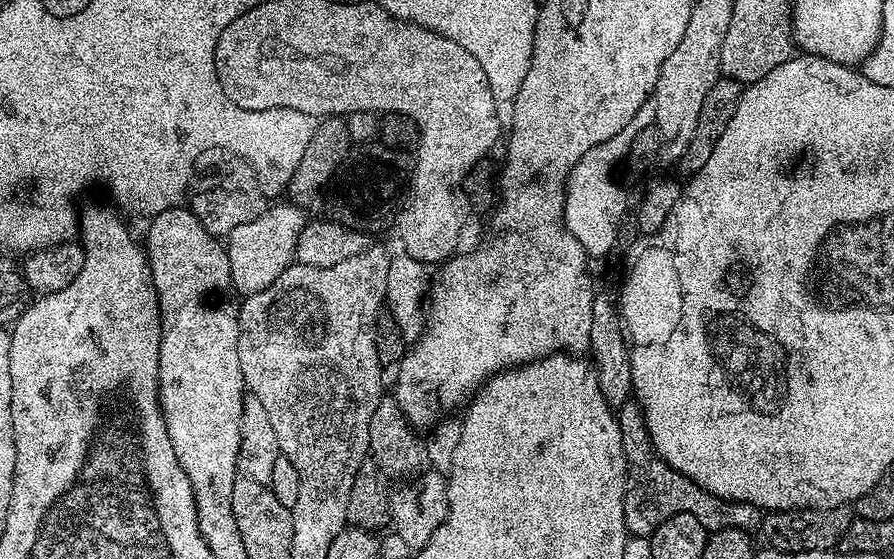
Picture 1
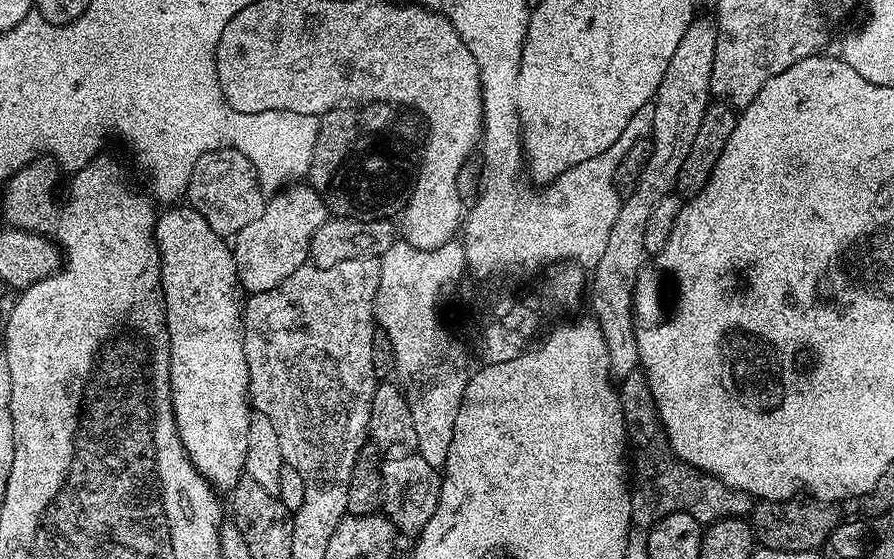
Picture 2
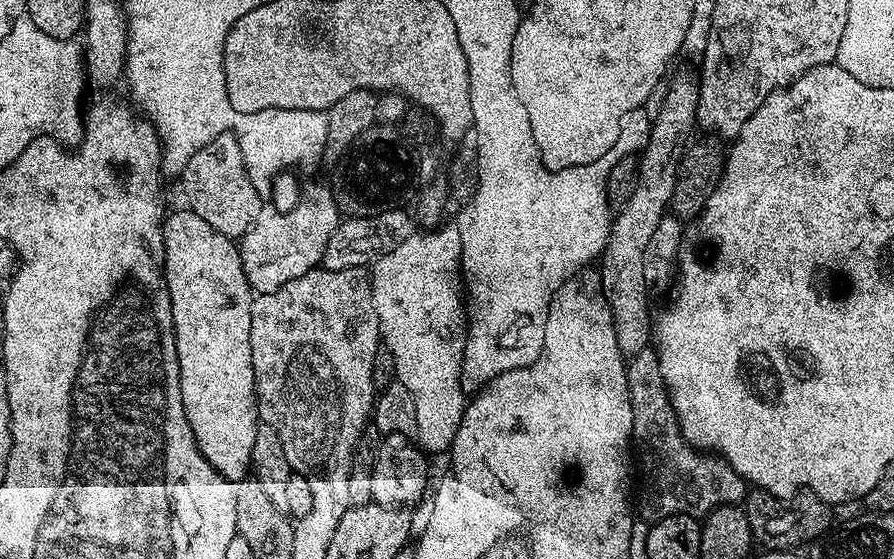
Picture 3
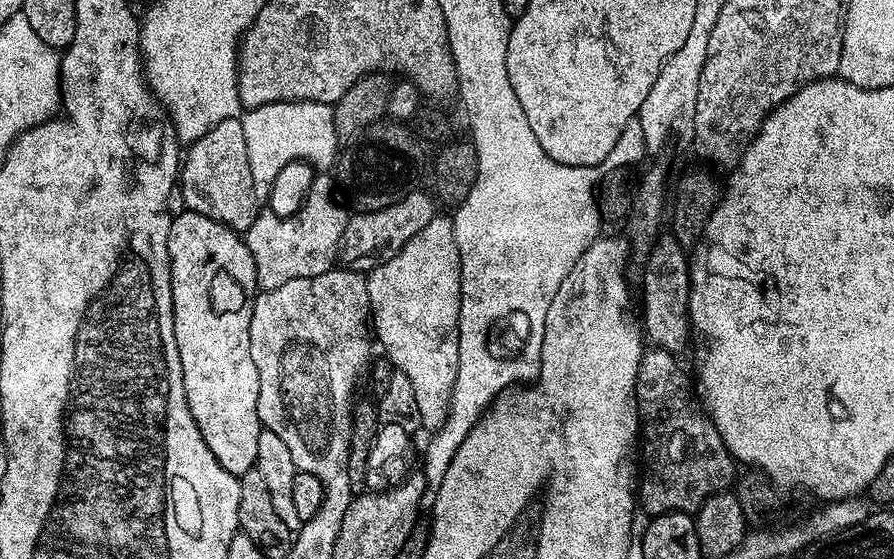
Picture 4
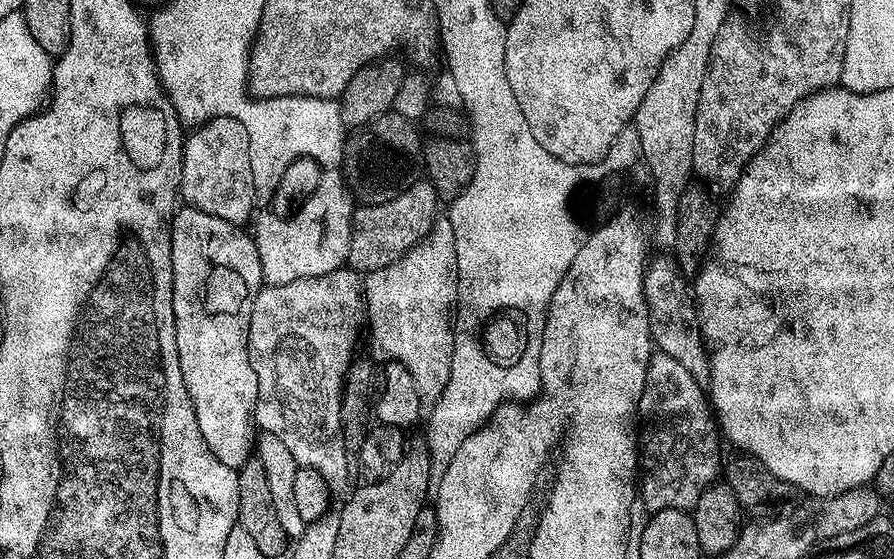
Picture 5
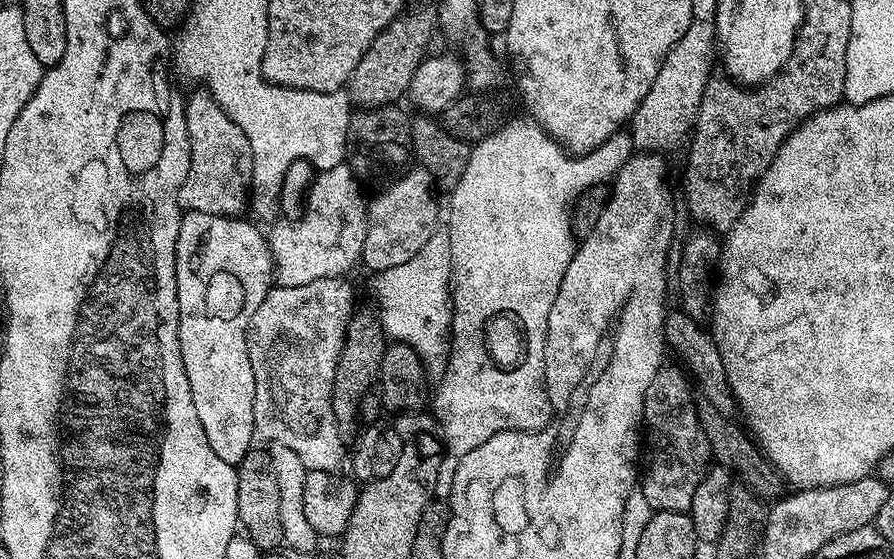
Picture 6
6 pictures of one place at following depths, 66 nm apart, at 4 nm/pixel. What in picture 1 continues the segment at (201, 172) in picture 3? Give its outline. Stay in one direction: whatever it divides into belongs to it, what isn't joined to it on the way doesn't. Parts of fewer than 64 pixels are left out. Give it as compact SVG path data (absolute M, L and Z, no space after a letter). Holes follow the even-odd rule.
M228 158L221 168L216 168L209 176L202 177L200 185L198 184L199 180L191 193L190 207L192 213L198 218L198 222L206 226L211 236L227 237L230 230L243 226L245 222L254 222L254 218L264 213L266 198L258 186L255 170L244 160Z

